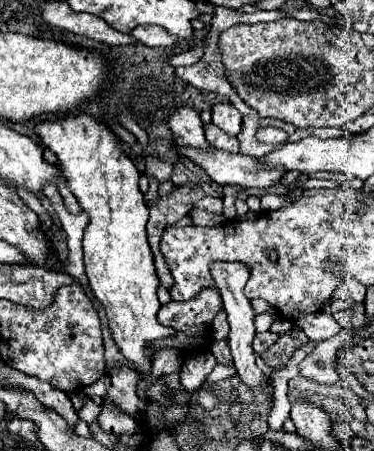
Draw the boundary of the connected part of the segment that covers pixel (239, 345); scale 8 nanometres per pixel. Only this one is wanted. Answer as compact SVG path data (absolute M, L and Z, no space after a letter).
M214 261L210 265L210 275L214 279L214 285L224 301L224 311L228 313L228 323L230 323L230 335L228 335L228 343L230 343L230 351L232 351L232 359L234 359L234 367L238 377L254 389L254 393L258 393L258 403L260 409L266 411L270 409L270 399L268 399L268 383L266 383L266 375L256 367L256 357L252 351L252 339L254 339L254 309L250 305L250 299L244 295L244 285L250 277L250 271L242 265L242 263L226 263L226 261Z

